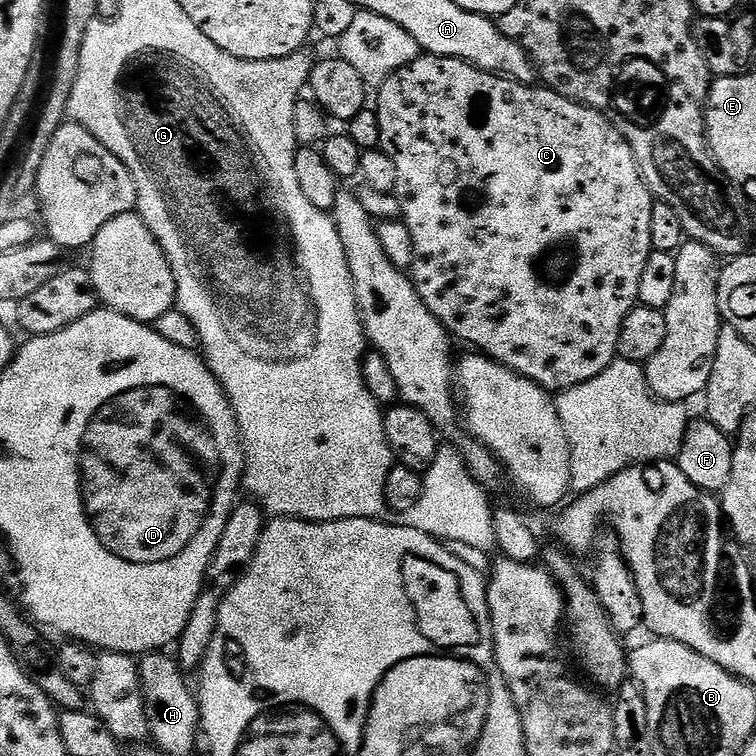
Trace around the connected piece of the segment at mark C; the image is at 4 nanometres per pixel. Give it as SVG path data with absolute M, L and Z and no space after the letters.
M422 54L414 62L392 72L390 78L379 85L377 92L380 93L377 96L375 93L374 111L378 114L380 148L398 169L394 194L400 203L404 225L410 230L410 238L414 238L414 262L410 275L430 314L434 314L434 318L438 318L457 341L473 344L476 347L473 349L479 350L489 360L533 380L541 388L547 388L549 393L562 393L602 374L602 370L617 359L618 330L622 330L626 314L637 307L638 282L653 251L650 210L654 197L638 170L634 150L630 150L624 135L603 112L566 98L547 86L520 84L507 76L483 72L466 60L445 56Z

